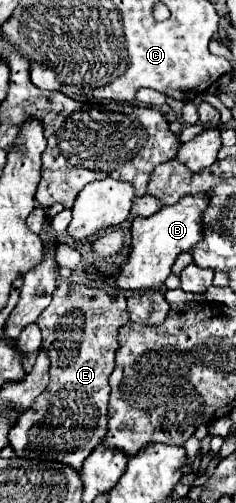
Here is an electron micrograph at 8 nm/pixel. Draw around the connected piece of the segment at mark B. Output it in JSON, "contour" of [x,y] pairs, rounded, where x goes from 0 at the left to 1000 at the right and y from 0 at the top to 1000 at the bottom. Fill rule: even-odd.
{"contour":[[[881,382],[873,386],[797,386],[797,390],[771,390],[746,406],[729,410],[686,410],[661,425],[627,429],[627,433],[568,433],[559,441],[559,501],[542,509],[542,521],[534,529],[517,533],[517,541],[492,549],[492,553],[458,553],[449,561],[475,569],[508,569],[508,573],[551,573],[551,577],[585,577],[585,573],[678,573],[695,565],[695,557],[720,549],[729,541],[729,525],[746,517],[746,509],[763,501],[797,501],[814,497],[822,485],[839,485],[856,473],[864,473],[864,445],[856,445],[856,425],[864,417],[881,414],[881,402],[890,402],[890,390]]]}

